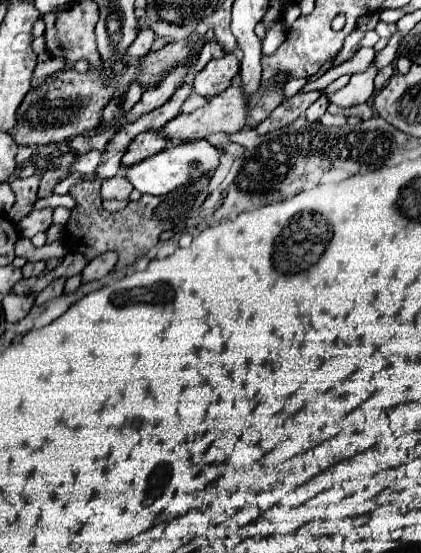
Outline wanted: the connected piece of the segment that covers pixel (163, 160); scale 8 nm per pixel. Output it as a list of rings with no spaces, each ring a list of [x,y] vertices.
[[[186,141],[186,143],[168,145],[160,153],[156,153],[152,157],[146,157],[144,161],[122,169],[120,175],[124,175],[134,185],[134,189],[138,189],[140,193],[166,195],[166,193],[174,191],[176,187],[186,185],[186,183],[206,175],[208,171],[216,169],[218,167],[218,157],[220,157],[220,149],[216,149],[208,141]]]

